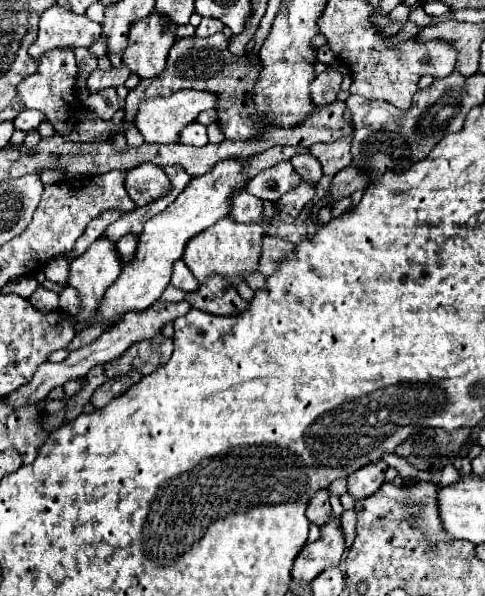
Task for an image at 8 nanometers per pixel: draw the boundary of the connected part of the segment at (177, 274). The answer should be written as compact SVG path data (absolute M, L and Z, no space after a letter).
M179 259L173 265L173 275L171 275L171 285L183 289L183 291L195 291L199 287L199 281L189 273L189 267Z

